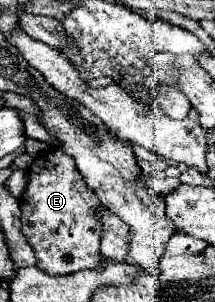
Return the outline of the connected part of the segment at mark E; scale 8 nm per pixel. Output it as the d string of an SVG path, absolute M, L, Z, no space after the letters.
M55 148L49 150L33 160L27 168L27 190L19 198L21 204L21 234L27 238L29 246L35 252L37 266L47 274L73 274L77 270L99 266L101 262L101 236L103 236L103 222L97 218L97 210L105 208L97 194L87 186L85 178L75 166L75 160L67 156L63 150Z

